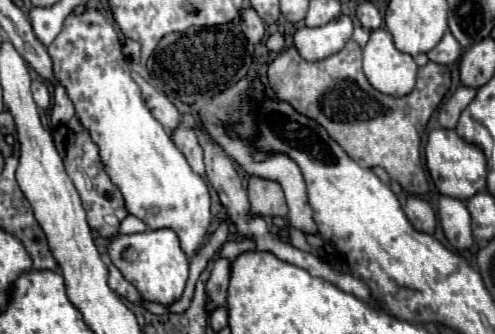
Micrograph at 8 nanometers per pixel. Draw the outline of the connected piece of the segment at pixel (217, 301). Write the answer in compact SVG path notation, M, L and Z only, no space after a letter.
M217 259L213 273L207 283L207 297L209 305L207 311L213 311L219 305L225 305L227 301L227 287L229 287L229 275L231 275L231 261L229 259Z

